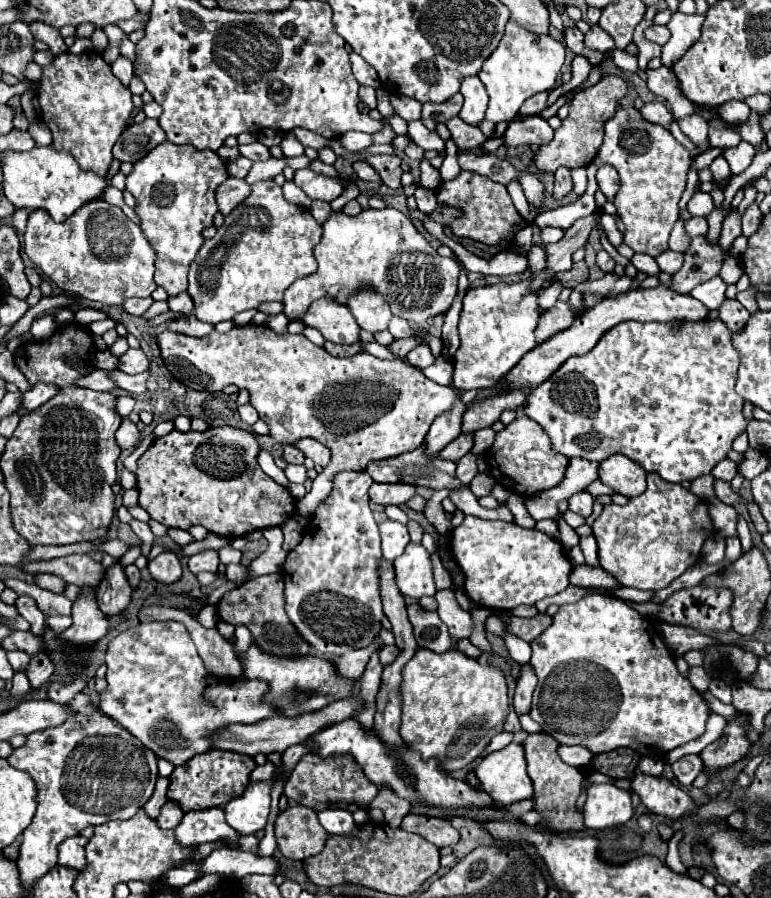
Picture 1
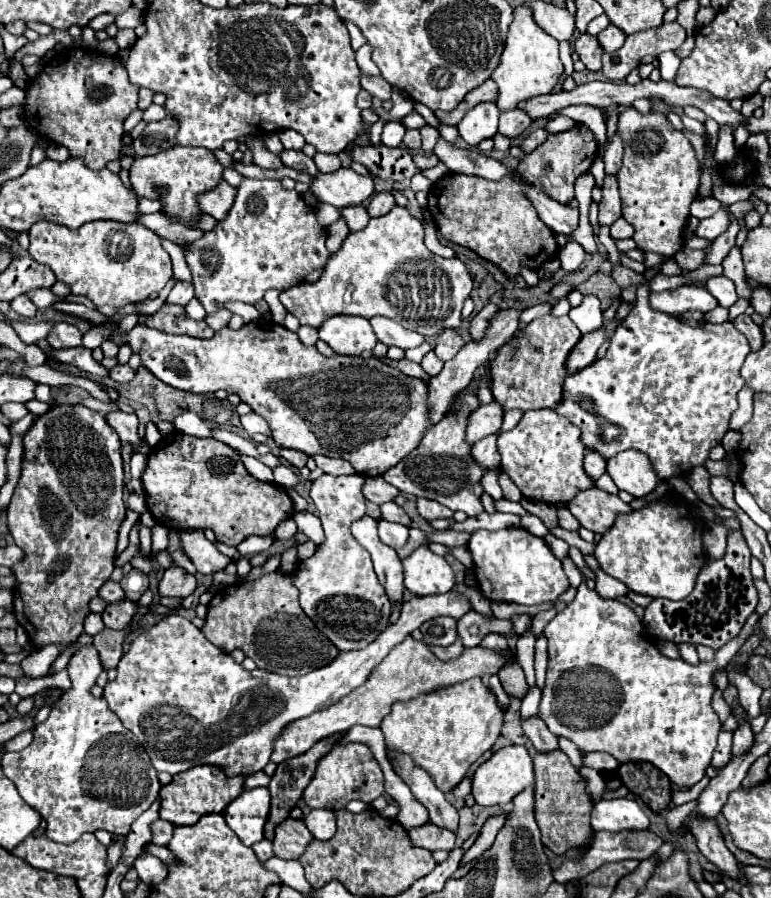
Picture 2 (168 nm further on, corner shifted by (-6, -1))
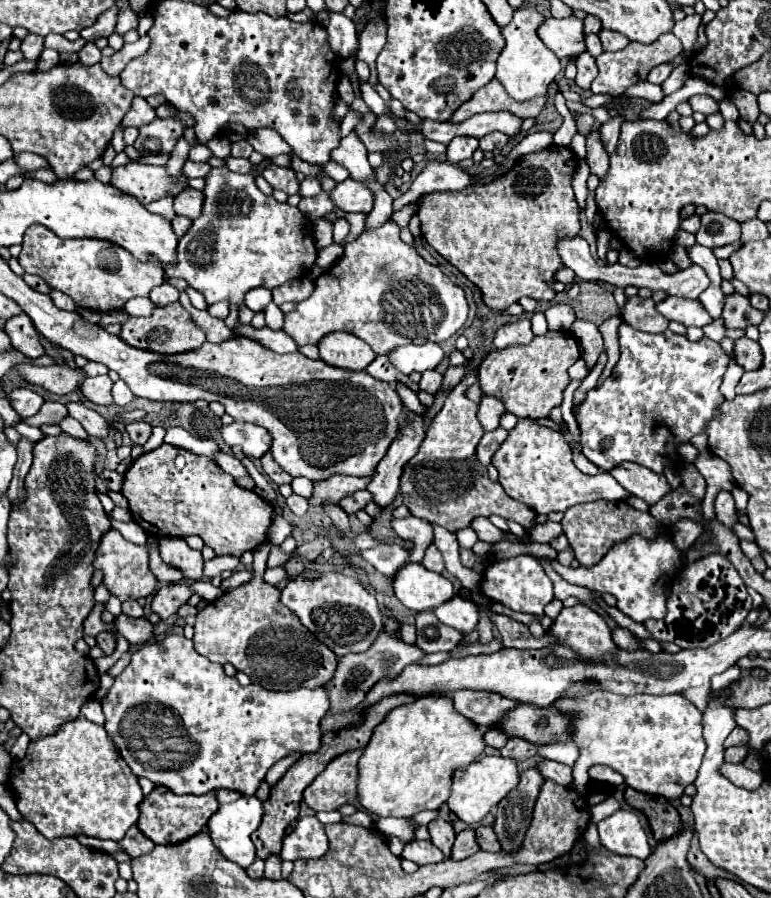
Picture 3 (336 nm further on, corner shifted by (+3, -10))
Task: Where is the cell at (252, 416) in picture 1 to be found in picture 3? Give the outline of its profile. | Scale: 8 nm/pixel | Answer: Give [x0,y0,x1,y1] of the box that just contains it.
[221,422,271,458]

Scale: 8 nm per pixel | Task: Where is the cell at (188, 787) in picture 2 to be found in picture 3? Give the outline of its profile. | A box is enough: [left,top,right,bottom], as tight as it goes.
[137,786,219,844]

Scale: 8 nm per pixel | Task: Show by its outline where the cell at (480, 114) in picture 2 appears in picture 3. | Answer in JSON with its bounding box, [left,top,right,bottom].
[447,136,479,164]

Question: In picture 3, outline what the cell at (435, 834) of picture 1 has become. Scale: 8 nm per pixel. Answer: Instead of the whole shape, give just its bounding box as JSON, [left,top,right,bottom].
[401,840,445,866]

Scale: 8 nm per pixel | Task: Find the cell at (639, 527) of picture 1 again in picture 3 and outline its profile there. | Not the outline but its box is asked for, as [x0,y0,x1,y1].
[549,534,683,624]

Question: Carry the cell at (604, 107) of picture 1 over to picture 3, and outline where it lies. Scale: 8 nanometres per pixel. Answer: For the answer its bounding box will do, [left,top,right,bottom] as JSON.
[417,146,581,310]

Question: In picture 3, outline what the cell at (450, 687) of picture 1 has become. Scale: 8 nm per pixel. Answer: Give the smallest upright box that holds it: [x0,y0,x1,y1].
[359,696,483,818]

